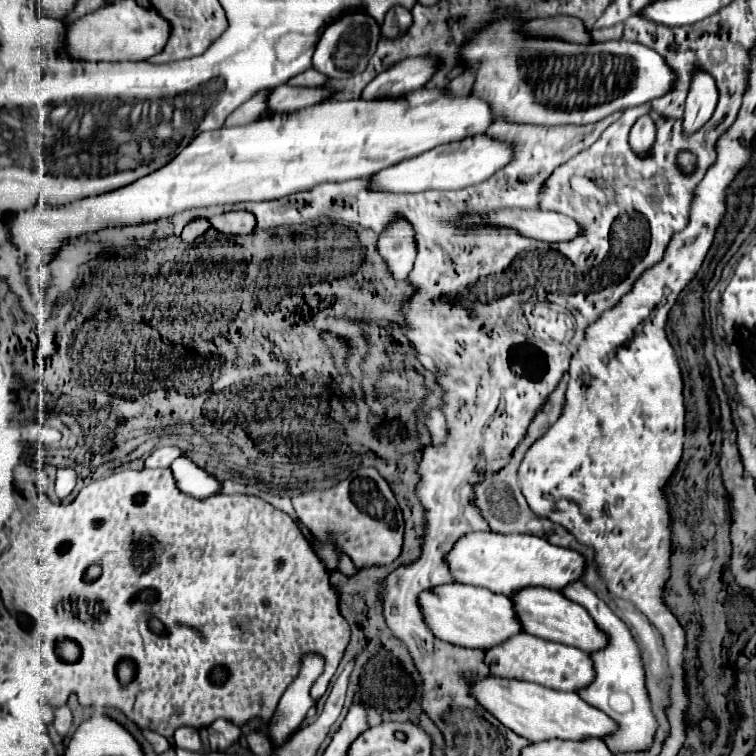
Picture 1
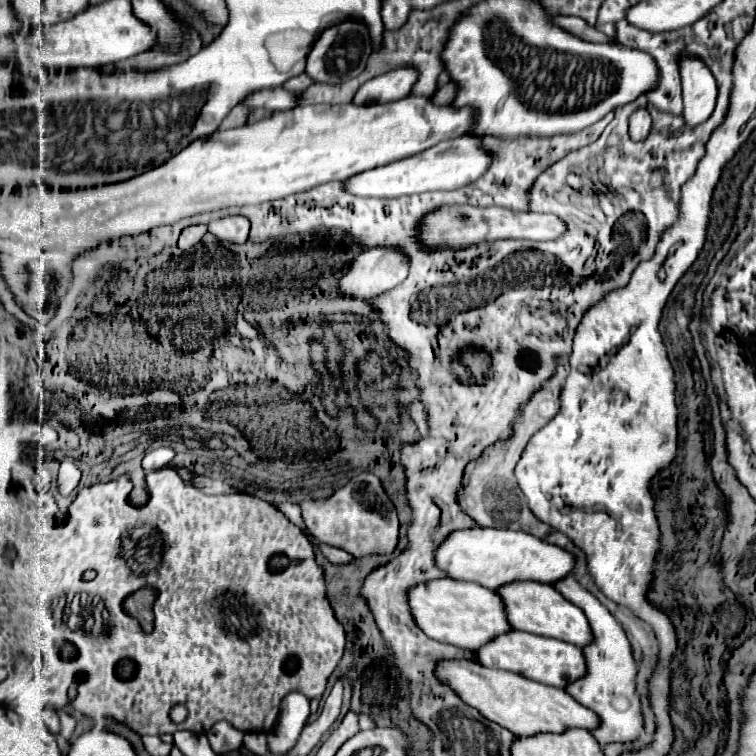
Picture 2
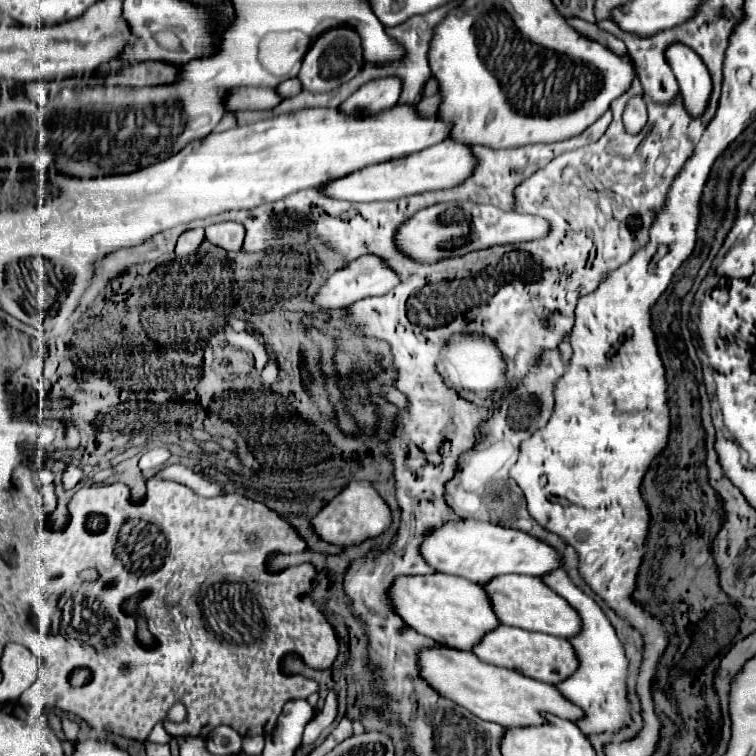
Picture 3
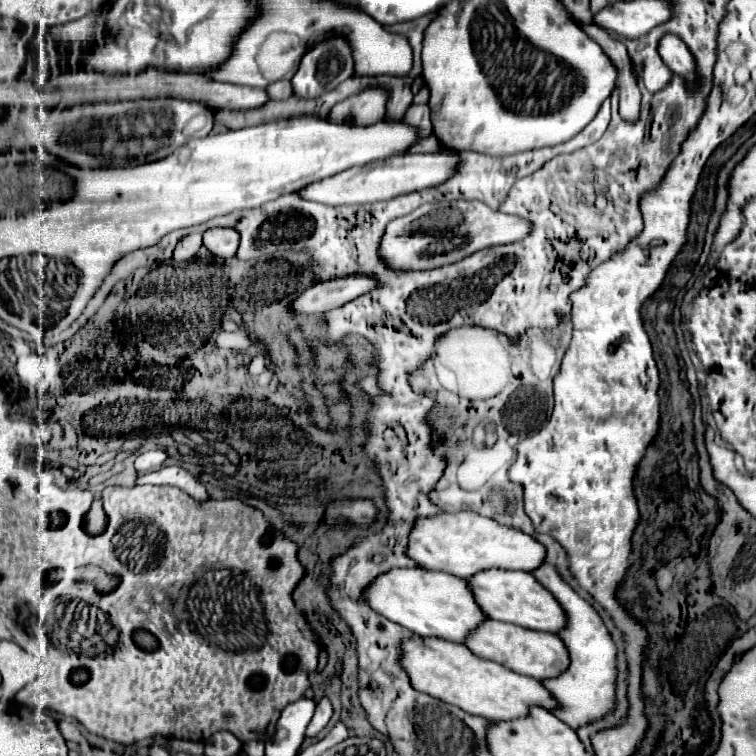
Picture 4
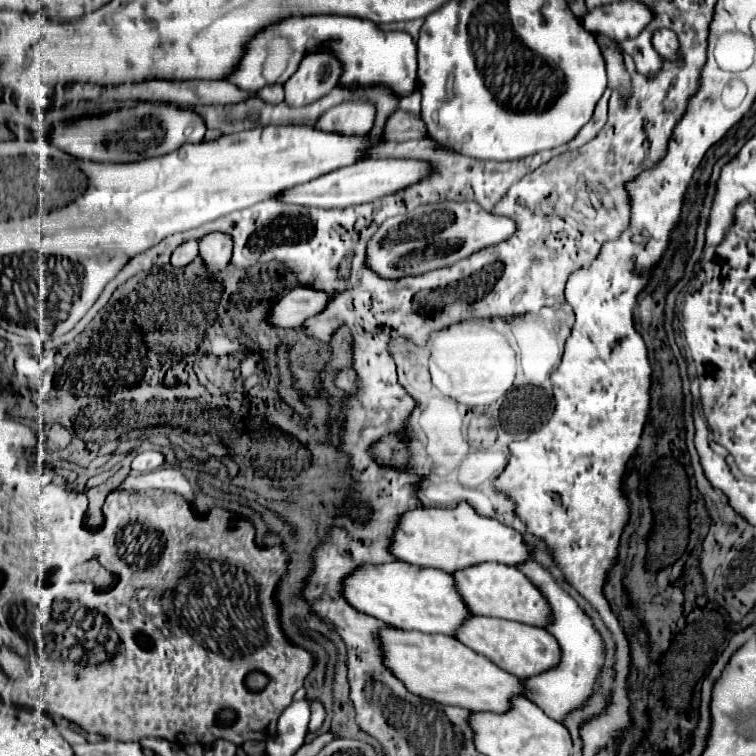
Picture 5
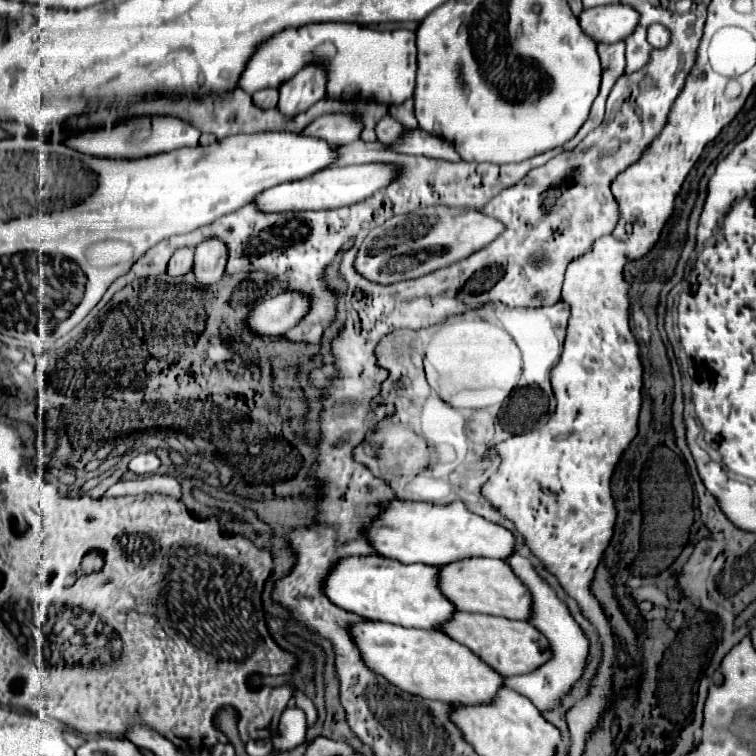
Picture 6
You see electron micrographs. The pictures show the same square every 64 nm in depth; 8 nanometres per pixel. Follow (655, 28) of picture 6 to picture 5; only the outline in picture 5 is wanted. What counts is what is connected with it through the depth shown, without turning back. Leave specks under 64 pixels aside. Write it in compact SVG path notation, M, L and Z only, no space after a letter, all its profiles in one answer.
M656 30L652 44L664 60L676 60L676 48L680 48L680 44L676 44L676 34L672 30Z

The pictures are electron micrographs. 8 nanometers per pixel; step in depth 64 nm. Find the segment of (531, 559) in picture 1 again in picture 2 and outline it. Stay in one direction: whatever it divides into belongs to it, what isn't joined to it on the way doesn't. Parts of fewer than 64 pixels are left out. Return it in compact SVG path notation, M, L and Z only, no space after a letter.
M466 528L450 534L436 550L436 564L454 580L476 582L484 588L498 590L512 580L532 580L542 584L556 584L558 580L572 574L574 556L564 548L548 544L532 534L496 528Z

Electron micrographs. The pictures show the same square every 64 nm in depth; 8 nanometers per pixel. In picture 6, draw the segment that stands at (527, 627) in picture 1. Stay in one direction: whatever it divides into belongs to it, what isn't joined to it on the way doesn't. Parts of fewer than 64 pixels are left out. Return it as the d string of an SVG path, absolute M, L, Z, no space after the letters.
M470 558L448 564L440 570L440 590L464 612L480 612L490 616L504 616L512 620L530 620L532 596L528 586L512 572L504 560Z

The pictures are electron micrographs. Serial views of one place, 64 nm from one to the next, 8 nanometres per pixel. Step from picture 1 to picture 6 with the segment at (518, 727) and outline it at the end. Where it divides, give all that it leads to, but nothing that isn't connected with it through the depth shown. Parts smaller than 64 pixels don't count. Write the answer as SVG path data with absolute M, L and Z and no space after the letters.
M374 620L356 624L352 632L366 664L414 696L448 704L492 704L496 692L504 688L504 676L444 632L400 628Z

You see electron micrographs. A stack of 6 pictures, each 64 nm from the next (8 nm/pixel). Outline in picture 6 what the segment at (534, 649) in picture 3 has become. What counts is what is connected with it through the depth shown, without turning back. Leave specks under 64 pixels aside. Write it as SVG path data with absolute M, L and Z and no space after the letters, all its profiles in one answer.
M456 612L454 618L448 624L444 624L442 632L454 638L456 642L468 646L488 666L492 666L496 672L504 676L534 672L536 668L540 668L540 664L546 664L552 658L552 648L548 646L548 638L544 638L542 632L538 632L530 622L470 614L470 612Z

